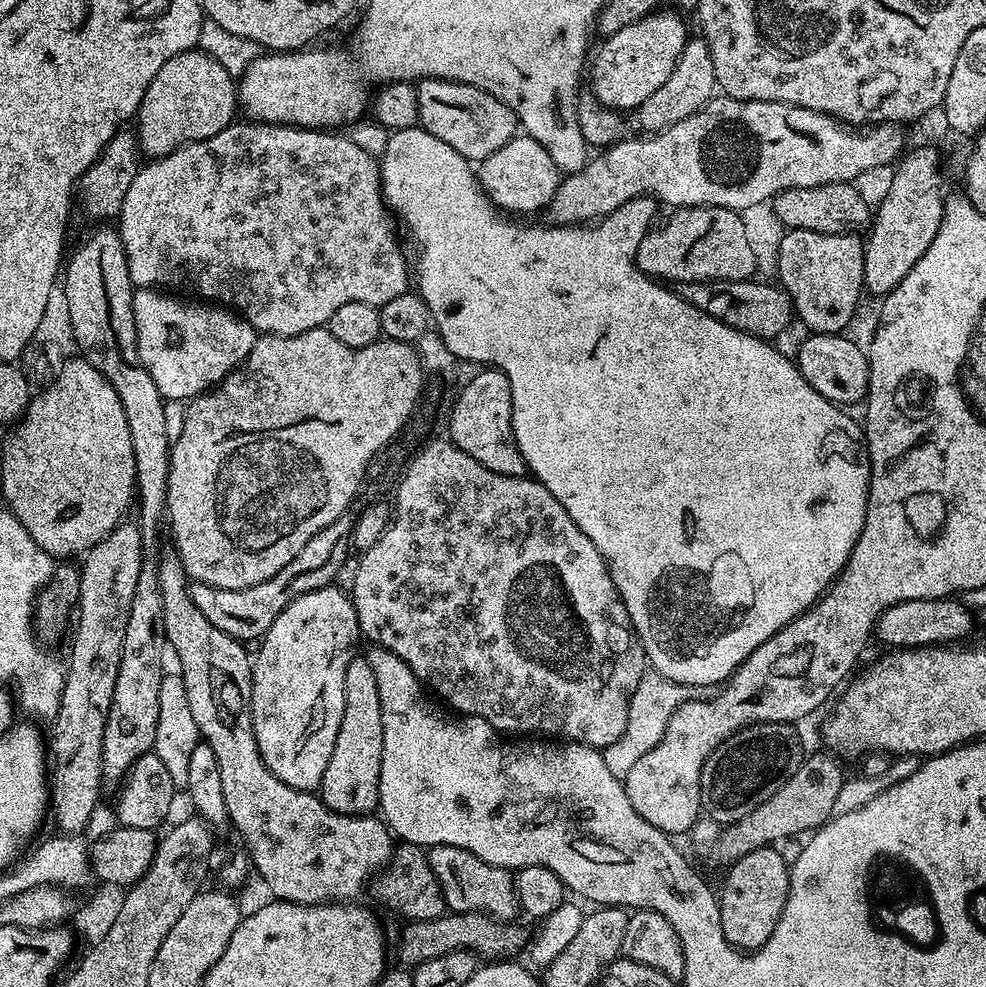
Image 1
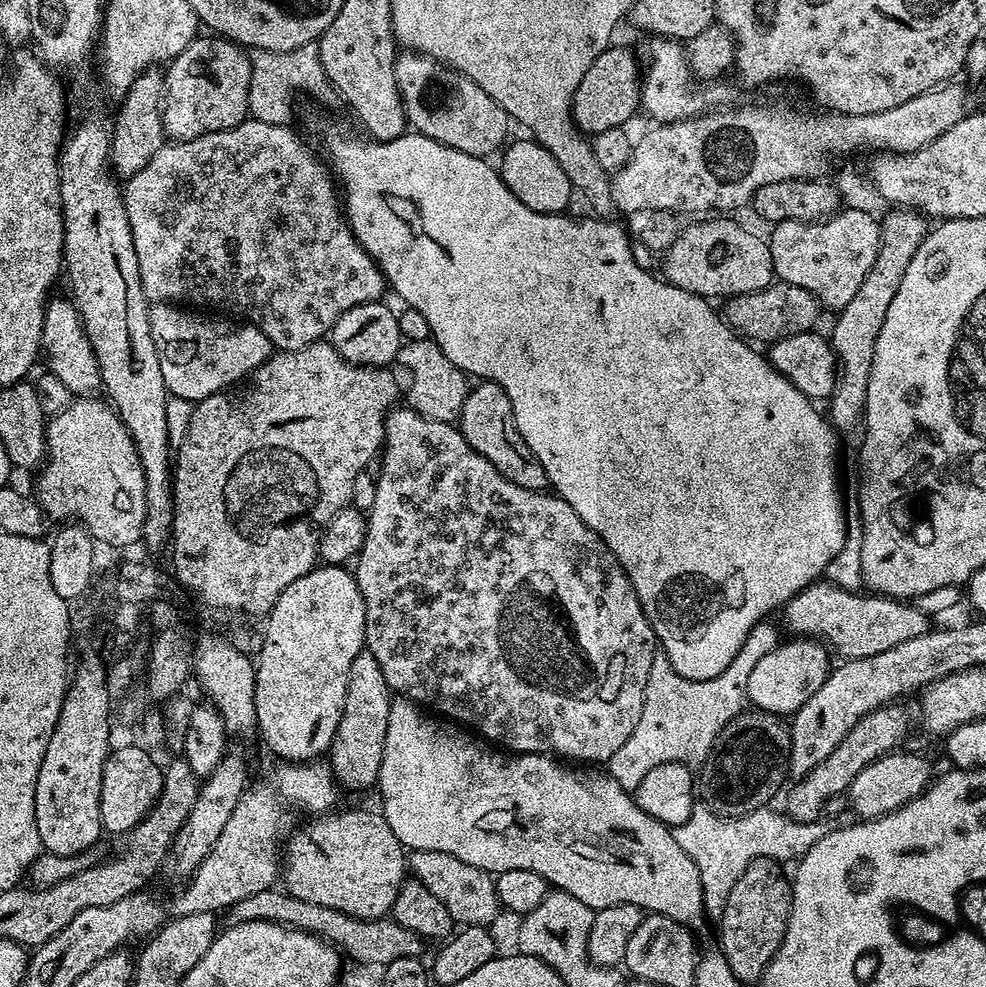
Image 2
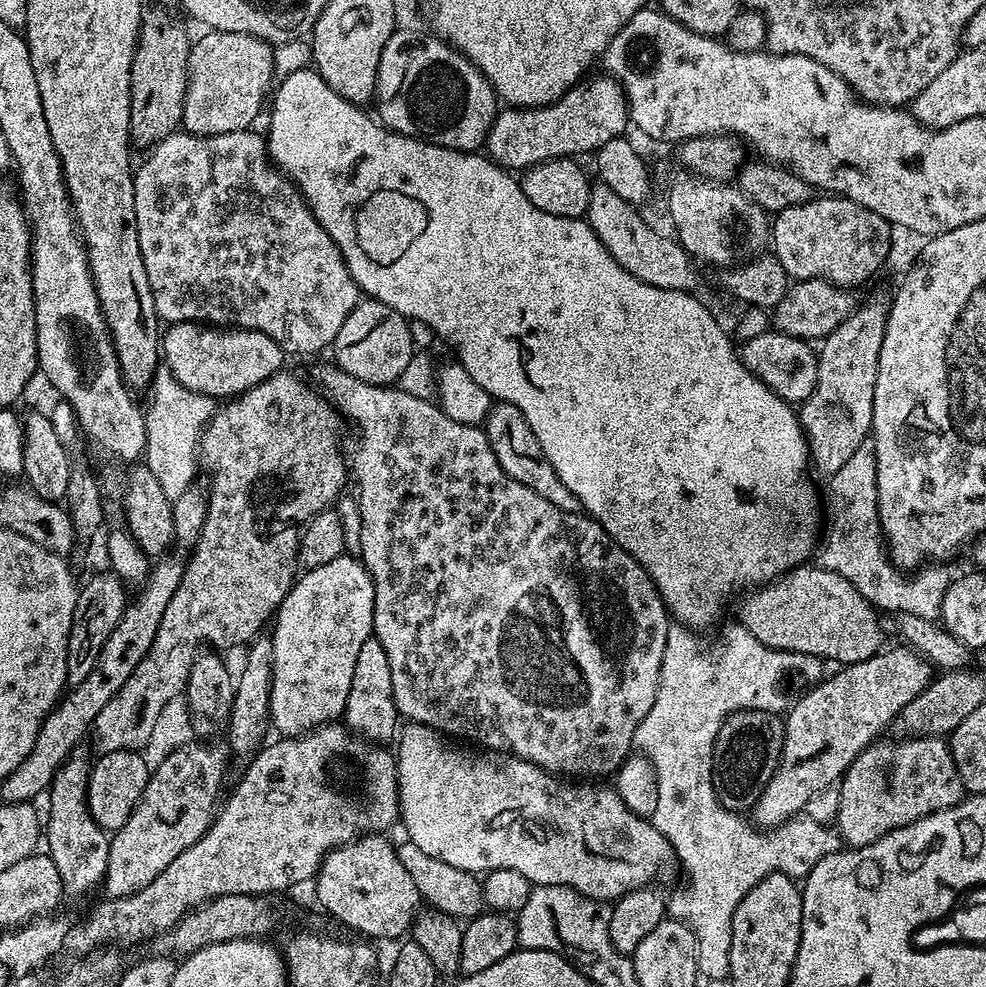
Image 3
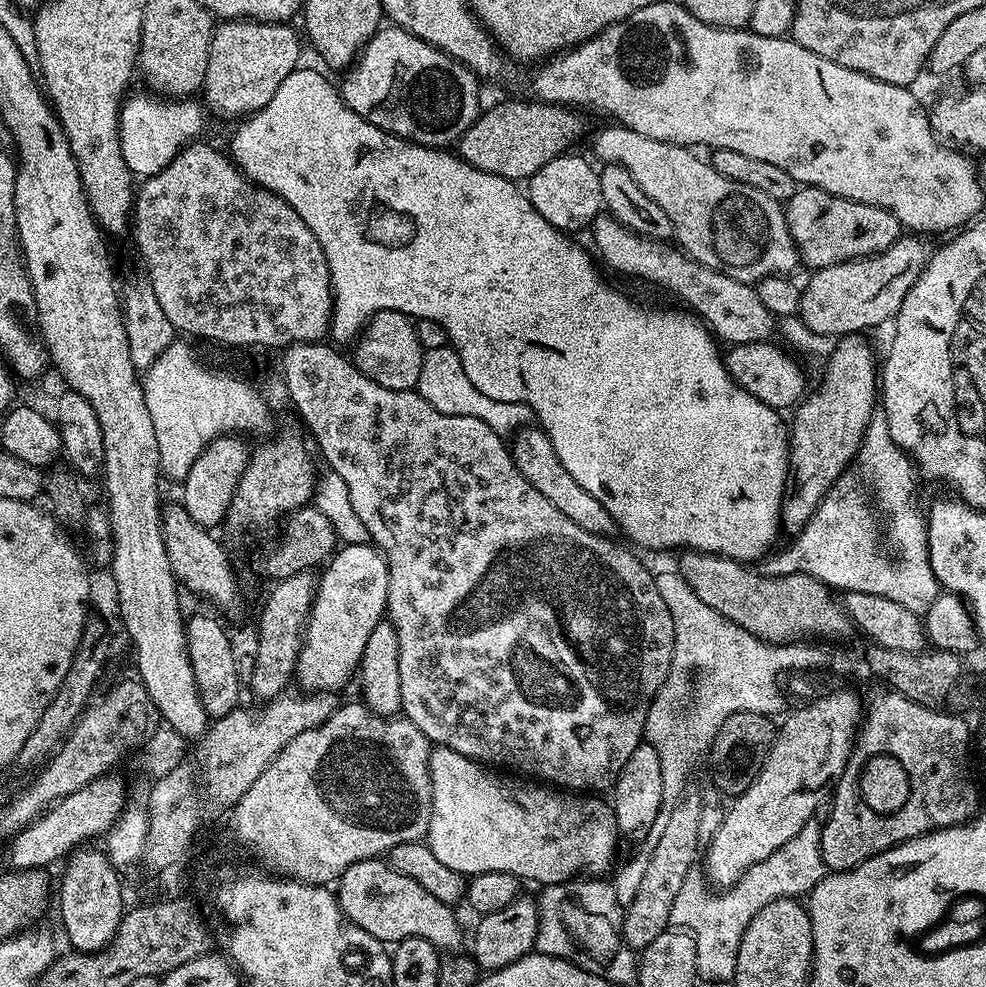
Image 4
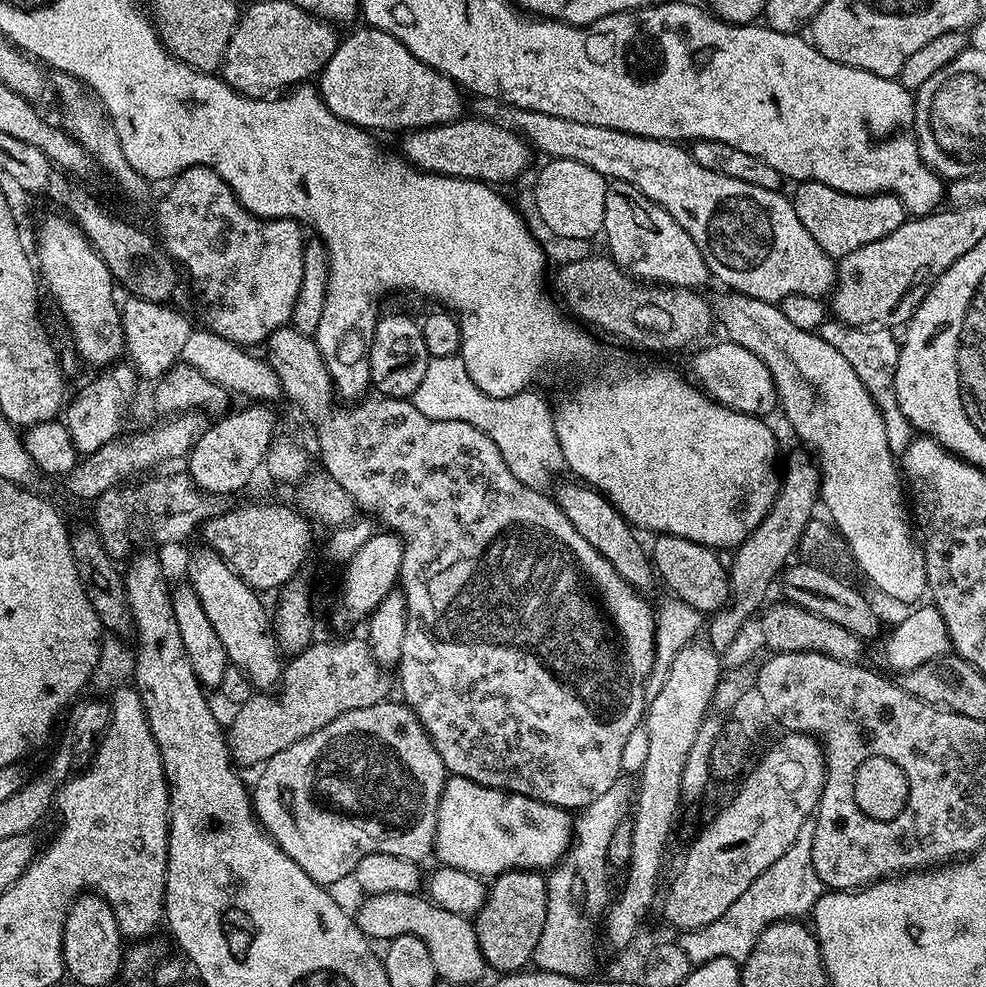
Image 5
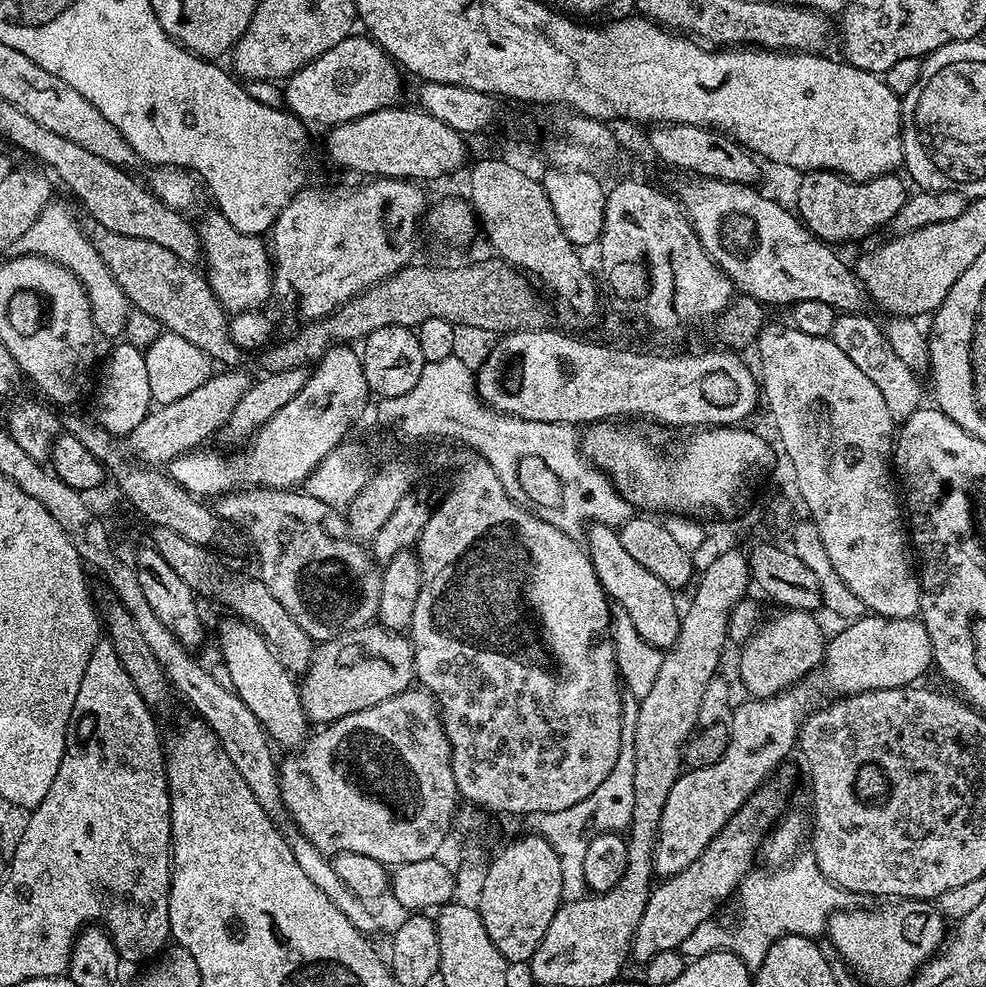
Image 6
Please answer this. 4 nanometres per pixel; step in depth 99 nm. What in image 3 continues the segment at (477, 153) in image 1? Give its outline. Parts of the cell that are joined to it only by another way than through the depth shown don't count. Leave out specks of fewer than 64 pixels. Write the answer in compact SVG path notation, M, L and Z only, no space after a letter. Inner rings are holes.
M404 26L397 27L390 42L386 42L382 48L382 62L378 62L375 104L375 115L379 123L392 132L420 137L429 144L452 148L455 152L476 152L479 144L481 147L487 141L488 131L498 111L498 97L488 79L462 53L431 31L419 32L416 28Z

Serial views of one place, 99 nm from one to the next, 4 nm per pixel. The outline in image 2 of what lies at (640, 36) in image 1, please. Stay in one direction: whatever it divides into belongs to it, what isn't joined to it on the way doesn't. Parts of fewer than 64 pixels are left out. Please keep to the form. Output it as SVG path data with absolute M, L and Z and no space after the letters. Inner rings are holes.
M608 47L594 58L594 66L586 70L572 99L572 121L585 134L627 125L627 120L641 107L642 68L636 65L636 56L628 48Z

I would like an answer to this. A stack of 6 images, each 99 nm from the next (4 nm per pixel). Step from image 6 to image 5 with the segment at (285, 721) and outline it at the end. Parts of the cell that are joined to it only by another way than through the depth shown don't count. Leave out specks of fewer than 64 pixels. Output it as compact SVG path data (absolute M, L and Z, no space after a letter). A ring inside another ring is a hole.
M200 546L189 558L186 580L198 594L198 602L202 602L202 610L206 610L206 618L210 618L222 646L226 646L229 665L233 669L241 668L256 687L253 689L275 689L282 675L282 652L277 647L269 609L264 609L257 589L251 588L213 548L207 546Z

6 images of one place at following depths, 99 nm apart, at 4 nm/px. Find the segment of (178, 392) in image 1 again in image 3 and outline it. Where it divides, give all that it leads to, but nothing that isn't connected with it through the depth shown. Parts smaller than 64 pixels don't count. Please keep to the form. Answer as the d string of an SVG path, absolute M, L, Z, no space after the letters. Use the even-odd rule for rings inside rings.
M187 320L171 325L163 333L162 360L173 376L190 390L213 398L235 398L281 371L285 367L286 353L274 338L258 330Z

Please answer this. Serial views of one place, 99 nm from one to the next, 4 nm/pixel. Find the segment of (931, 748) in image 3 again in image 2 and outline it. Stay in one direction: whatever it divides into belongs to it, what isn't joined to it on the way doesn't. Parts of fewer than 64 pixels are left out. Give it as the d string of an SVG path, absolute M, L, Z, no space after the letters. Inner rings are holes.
M893 750L886 756L880 756L861 770L846 793L847 799L852 799L852 808L861 821L876 820L879 816L890 814L906 802L916 800L928 788L934 779L932 768L920 756L905 750Z

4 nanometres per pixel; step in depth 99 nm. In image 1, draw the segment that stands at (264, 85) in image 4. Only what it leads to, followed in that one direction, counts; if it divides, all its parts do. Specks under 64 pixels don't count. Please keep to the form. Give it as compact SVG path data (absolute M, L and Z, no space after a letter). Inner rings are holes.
M201 50L178 54L154 74L154 82L150 82L140 103L141 153L148 158L159 158L210 138L233 123L236 112L238 116L238 84L226 67Z

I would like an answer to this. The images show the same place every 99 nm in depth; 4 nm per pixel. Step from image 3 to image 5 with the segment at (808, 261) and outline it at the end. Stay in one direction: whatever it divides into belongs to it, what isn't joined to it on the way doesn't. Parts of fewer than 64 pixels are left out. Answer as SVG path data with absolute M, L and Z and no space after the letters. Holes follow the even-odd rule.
M817 180L797 183L795 188L796 193L791 193L790 199L794 214L798 214L798 222L810 230L810 238L814 238L825 254L833 258L862 250L862 246L870 246L870 242L894 234L906 219L902 202L889 192L879 192L877 196L855 196L834 190L834 186L826 186Z

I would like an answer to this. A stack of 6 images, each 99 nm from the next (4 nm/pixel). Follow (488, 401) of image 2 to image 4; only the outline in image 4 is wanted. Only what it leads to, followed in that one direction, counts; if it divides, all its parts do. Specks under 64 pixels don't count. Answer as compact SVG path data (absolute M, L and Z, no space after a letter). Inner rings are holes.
M539 426L521 427L511 437L510 455L518 466L522 478L526 478L526 482L530 482L530 486L534 486L534 490L538 490L542 498L550 498L550 502L554 502L554 506L558 506L558 510L562 510L562 514L570 518L570 522L578 522L582 530L590 530L590 534L599 536L611 537L617 531L617 526L610 518L606 506L602 506L598 498L591 497L586 490L582 490L582 486L578 486L578 482L574 482L574 478L570 478L558 454L554 454L554 446L543 428Z

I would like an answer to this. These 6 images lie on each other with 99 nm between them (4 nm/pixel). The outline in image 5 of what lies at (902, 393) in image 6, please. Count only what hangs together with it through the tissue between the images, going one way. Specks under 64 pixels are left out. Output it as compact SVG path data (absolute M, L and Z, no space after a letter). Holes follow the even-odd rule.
M828 318L818 330L818 335L822 342L830 342L830 346L834 346L838 354L850 362L850 366L854 366L854 374L860 376L870 398L874 398L874 406L878 406L882 414L882 422L886 422L886 442L890 450L899 454L914 439L914 429L898 406L898 394L894 394L894 374L898 370L900 346L897 337L892 337L892 332L893 329L888 326L856 328L853 324L843 324L841 320Z

